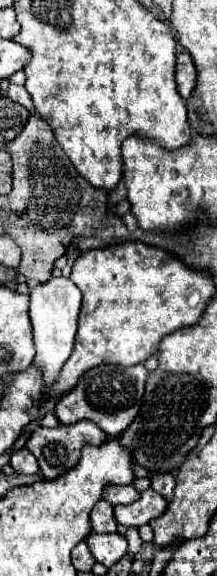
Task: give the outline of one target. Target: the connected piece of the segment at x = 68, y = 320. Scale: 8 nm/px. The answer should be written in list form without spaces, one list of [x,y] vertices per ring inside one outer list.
[[[57,277],[33,287],[29,297],[31,297],[29,315],[33,323],[33,341],[37,349],[33,365],[41,371],[43,383],[51,385],[57,379],[63,363],[67,361],[73,349],[73,339],[77,333],[77,315],[81,309],[81,291],[75,287],[71,279]]]

